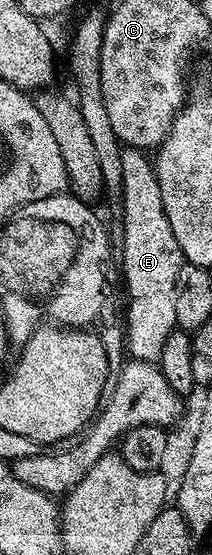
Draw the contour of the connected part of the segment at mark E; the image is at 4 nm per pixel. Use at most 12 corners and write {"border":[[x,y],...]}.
{"border":[[120,152],[125,346],[156,363],[185,264],[150,157]]}

